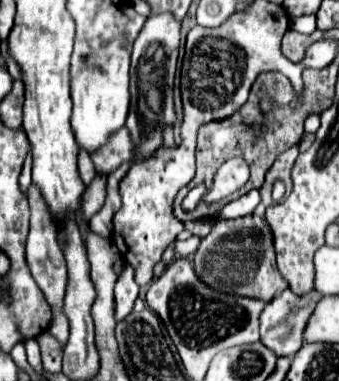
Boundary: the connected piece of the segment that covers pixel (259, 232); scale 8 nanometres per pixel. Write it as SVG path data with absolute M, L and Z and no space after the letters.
M293 145L275 159L275 163L271 165L271 169L265 175L267 180L259 189L261 203L257 205L257 209L251 215L237 217L237 219L217 219L213 223L211 233L201 239L201 245L199 245L197 253L193 255L193 267L195 267L197 277L203 283L207 283L209 287L213 287L217 291L219 291L219 285L221 285L221 293L253 297L253 299L261 299L265 303L269 303L271 299L275 299L279 293L283 293L287 289L287 283L277 273L273 237L271 237L271 229L269 229L267 221L263 219L263 213L265 213L267 207L273 204L271 193L275 179L285 181L285 185L287 185L285 195L289 195L289 191L291 191L291 169L293 169L297 155L299 155L299 145Z

